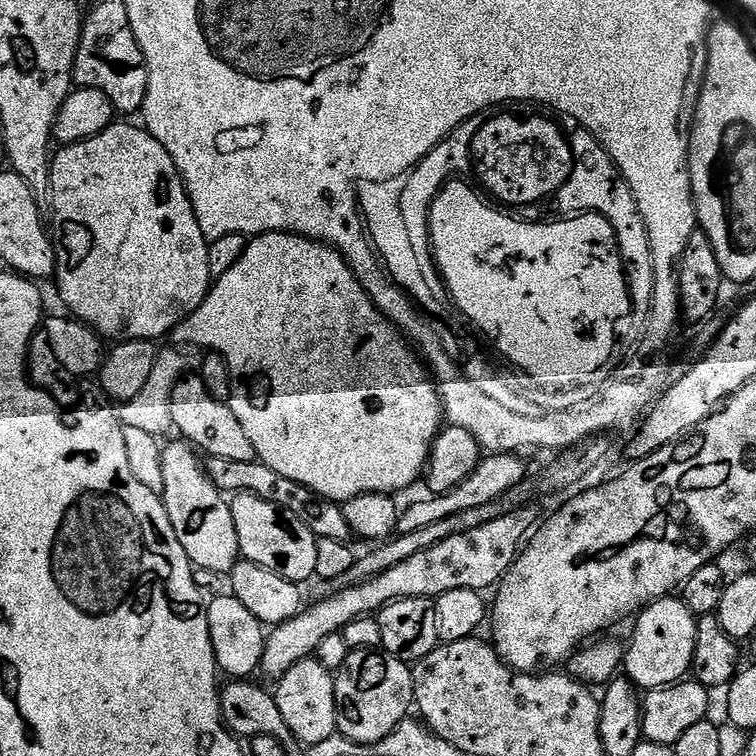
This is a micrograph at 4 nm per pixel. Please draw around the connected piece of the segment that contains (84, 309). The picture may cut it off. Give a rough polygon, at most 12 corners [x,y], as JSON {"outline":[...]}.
{"outline":[[112,123],[51,157],[54,283],[112,342],[207,298],[174,158]]}

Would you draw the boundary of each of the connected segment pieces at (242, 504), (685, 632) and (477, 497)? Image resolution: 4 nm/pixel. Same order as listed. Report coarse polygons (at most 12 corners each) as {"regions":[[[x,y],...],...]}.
{"regions":[[[249,492],[230,503],[243,559],[316,576],[306,522]],[[683,599],[635,617],[623,671],[640,690],[691,673],[697,617]],[[485,455],[466,482],[405,507],[399,534],[486,506],[529,475],[523,455]]]}

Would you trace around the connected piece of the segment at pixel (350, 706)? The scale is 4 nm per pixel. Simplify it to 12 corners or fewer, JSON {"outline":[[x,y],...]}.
{"outline":[[357,648],[336,677],[336,727],[377,744],[409,719],[412,670]]}

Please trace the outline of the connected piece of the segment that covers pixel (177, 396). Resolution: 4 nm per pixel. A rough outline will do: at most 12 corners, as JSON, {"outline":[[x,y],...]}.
{"outline":[[189,374],[173,429],[205,457],[256,459],[234,410]]}

